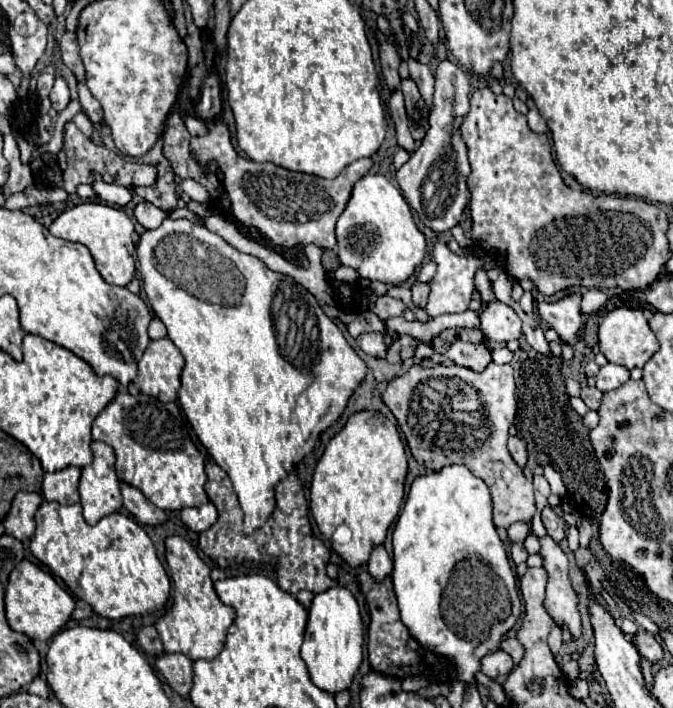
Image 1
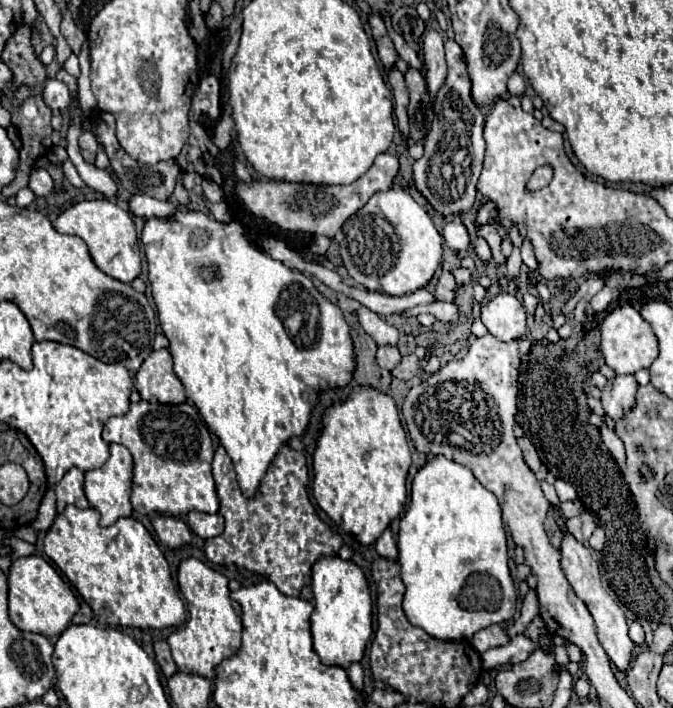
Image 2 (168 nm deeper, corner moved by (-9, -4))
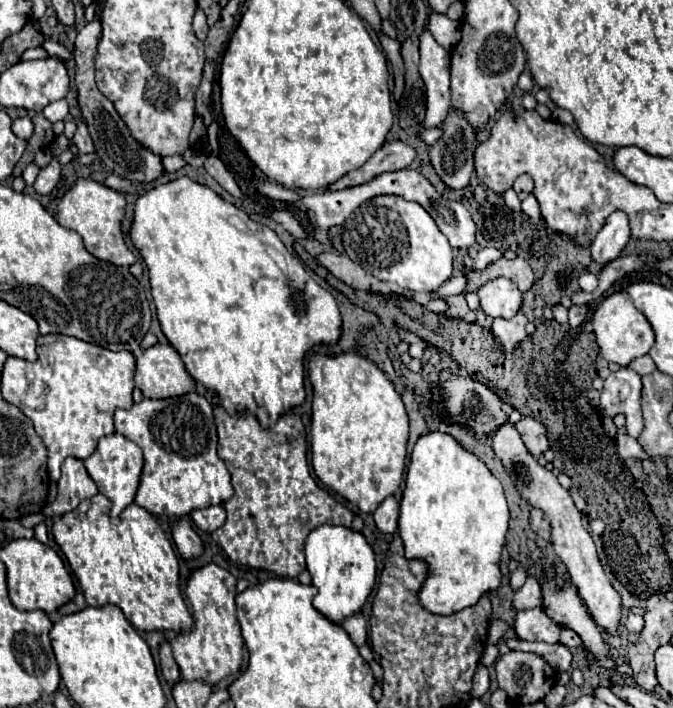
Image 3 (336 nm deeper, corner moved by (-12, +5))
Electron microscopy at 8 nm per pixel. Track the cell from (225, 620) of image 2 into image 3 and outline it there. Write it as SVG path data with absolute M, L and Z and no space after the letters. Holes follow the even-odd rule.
M210 563L194 571L188 579L186 597L192 605L194 627L172 639L174 661L180 667L184 681L204 681L216 685L230 675L236 675L244 661L244 639L236 619L236 579L222 567Z

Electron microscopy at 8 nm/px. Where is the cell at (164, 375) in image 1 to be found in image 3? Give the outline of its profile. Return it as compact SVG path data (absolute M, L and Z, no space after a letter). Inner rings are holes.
M156 343L138 357L136 387L148 399L178 397L196 389L178 351L162 343Z

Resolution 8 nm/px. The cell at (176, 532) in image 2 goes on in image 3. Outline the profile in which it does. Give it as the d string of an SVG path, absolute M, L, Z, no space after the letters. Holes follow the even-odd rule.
M180 521L176 527L174 527L174 543L178 547L178 553L184 557L184 559L196 559L204 553L204 547L202 547L202 541L200 537L196 535L196 531L188 525L188 521Z

